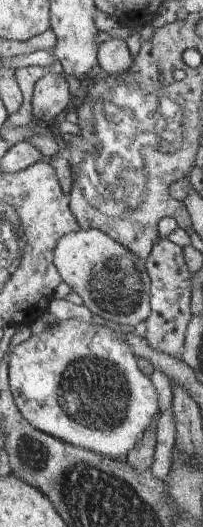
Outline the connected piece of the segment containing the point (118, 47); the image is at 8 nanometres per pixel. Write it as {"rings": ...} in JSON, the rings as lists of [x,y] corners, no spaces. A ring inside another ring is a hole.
{"rings":[[[112,38],[98,47],[98,65],[100,73],[105,76],[118,76],[127,72],[134,64],[125,41]]]}

